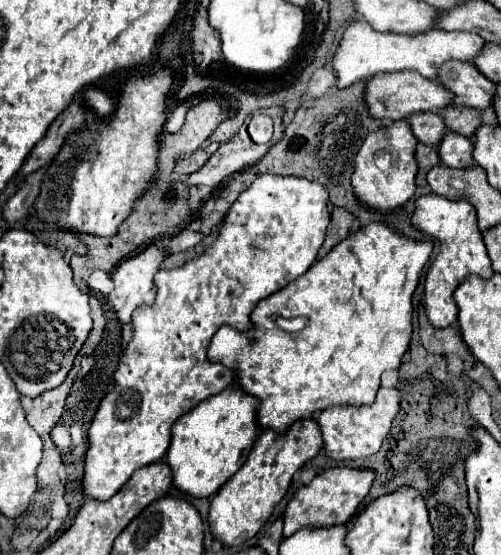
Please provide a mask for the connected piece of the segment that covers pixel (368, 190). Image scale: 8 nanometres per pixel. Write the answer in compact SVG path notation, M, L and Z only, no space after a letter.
M405 120L393 122L389 128L379 128L369 134L355 156L355 172L351 178L357 200L375 210L395 210L403 206L415 194L415 146L417 138Z

